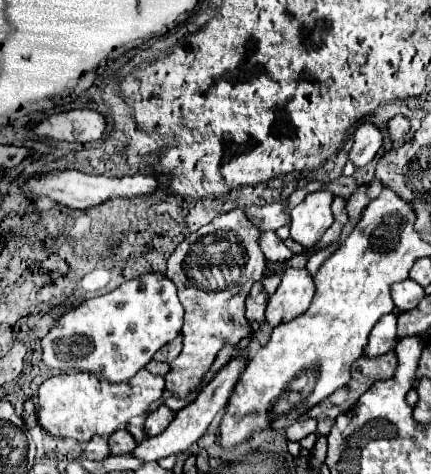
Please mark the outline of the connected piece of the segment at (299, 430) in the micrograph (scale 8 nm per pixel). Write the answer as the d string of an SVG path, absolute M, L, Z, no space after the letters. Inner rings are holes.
M305 419L305 421L295 421L289 429L287 429L287 439L289 441L301 441L303 437L317 433L317 421L313 419Z

